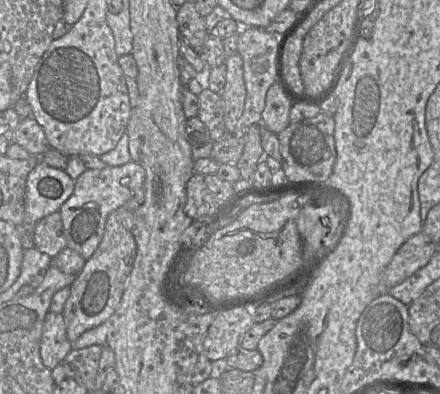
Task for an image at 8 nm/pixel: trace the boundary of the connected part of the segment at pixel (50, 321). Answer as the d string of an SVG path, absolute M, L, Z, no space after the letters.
M48 311L43 321L40 342L42 363L52 370L71 350L72 345L66 335L66 325L62 313Z

